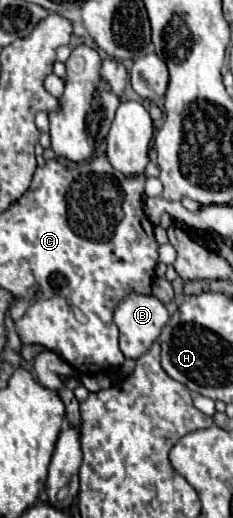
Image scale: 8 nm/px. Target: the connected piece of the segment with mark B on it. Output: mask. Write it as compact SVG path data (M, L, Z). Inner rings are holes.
M131 291L115 307L115 323L119 327L119 347L123 355L131 359L143 355L159 337L167 321L169 313L155 295Z

